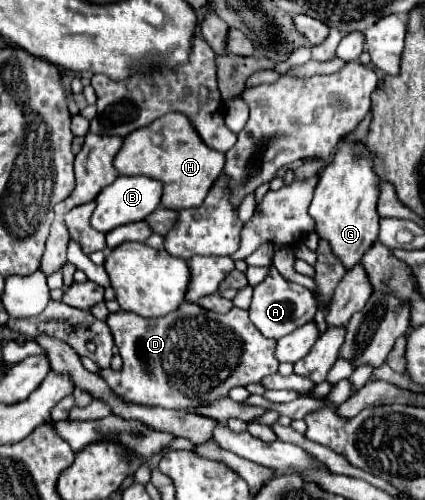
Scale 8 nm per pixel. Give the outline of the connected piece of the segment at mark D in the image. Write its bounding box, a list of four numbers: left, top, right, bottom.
[98,301,279,411]

